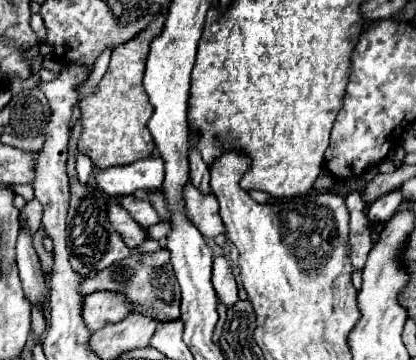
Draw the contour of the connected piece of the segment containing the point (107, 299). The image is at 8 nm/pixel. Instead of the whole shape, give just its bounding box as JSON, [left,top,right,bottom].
[84,292,130,332]

